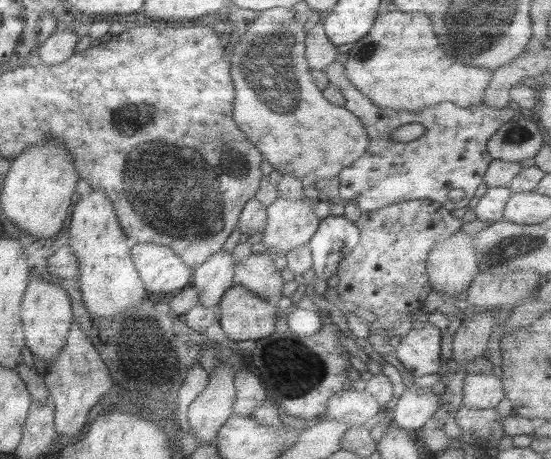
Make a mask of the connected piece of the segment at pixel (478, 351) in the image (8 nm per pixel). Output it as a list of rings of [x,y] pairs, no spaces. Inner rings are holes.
[[[479,312],[473,314],[473,318],[465,322],[453,335],[451,356],[463,369],[470,360],[483,356],[483,352],[487,350],[491,326],[493,326],[493,314]]]

